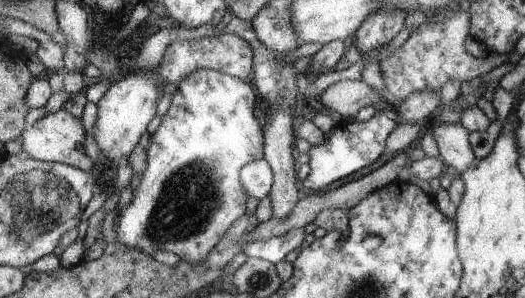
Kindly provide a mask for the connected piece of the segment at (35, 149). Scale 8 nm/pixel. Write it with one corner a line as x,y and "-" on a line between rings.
61,108
54,114
49,114
46,117
36,121
28,130
22,132
20,142
22,142
23,151
29,154
32,159
48,161
52,163
63,163
73,168
80,168
84,172
91,172
92,164
88,152
86,152
86,128
82,124
81,118
76,118

